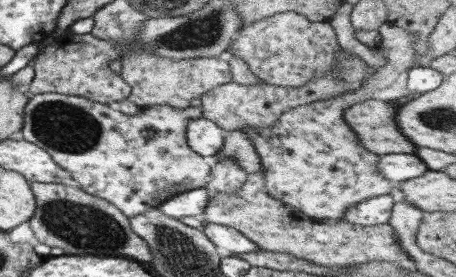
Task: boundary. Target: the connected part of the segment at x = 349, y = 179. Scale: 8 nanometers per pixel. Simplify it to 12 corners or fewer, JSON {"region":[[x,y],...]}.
{"region":[[383,22],[386,63],[329,103],[239,129],[266,193],[311,220],[396,187],[341,119],[413,67],[413,35]]}

